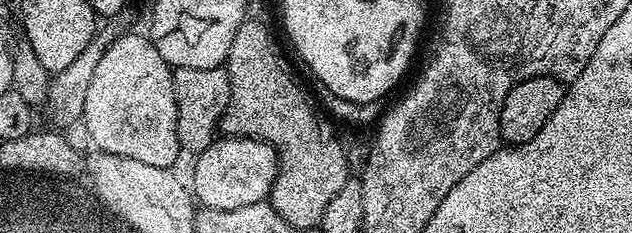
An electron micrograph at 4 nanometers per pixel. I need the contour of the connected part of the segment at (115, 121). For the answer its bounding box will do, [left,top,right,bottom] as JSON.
[83,31,183,169]

